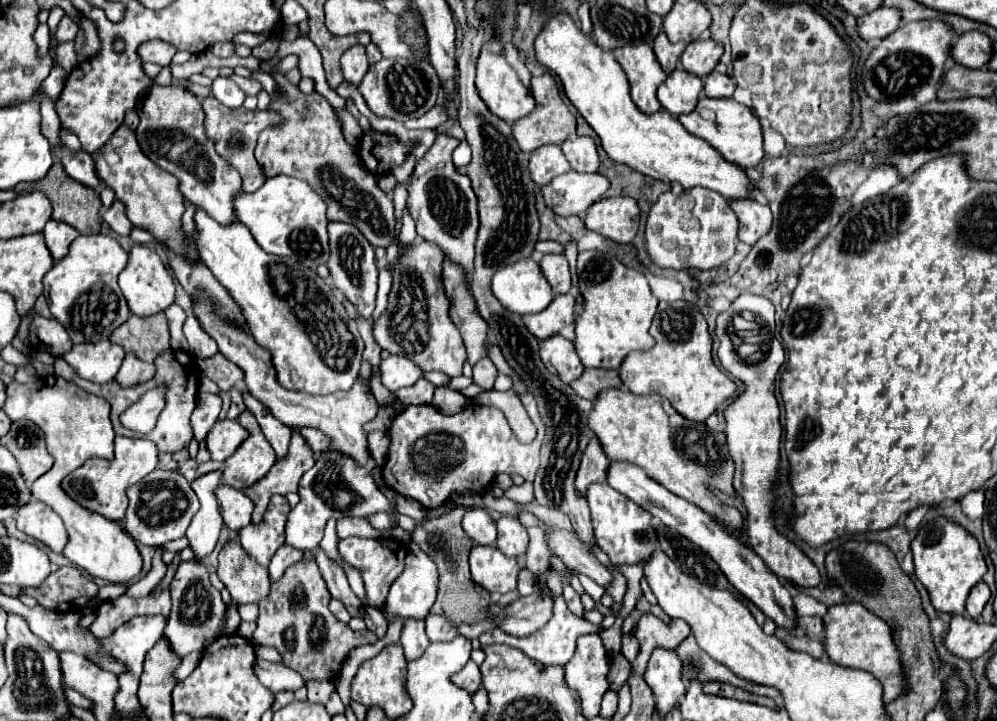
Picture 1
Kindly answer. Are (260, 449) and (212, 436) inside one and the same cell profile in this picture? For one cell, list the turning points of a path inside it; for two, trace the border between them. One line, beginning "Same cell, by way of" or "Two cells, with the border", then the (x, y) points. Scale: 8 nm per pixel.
Two cells, with the border (223, 464), (250, 435), (249, 431), (237, 420)

